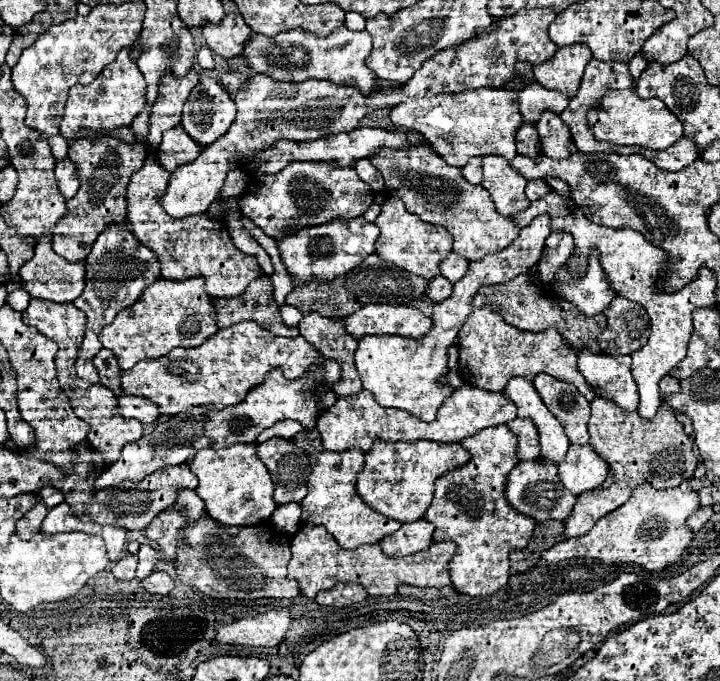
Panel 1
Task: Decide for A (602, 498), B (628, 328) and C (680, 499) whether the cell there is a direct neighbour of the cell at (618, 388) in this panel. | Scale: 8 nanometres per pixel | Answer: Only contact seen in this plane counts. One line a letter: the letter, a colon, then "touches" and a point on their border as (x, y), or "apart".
A: touches (615, 403)
B: touches (615, 355)
C: apart

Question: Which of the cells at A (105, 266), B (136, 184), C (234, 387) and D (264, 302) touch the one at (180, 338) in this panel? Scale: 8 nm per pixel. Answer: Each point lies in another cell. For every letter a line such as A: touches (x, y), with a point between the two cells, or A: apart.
A: touches (121, 311)
B: touches (188, 281)
C: touches (170, 350)
D: touches (215, 313)

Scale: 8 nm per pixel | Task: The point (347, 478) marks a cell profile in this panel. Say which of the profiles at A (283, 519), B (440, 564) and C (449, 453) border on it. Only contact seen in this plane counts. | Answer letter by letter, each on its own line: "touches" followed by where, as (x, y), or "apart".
A: touches (301, 512)
B: touches (336, 539)
C: touches (364, 501)

